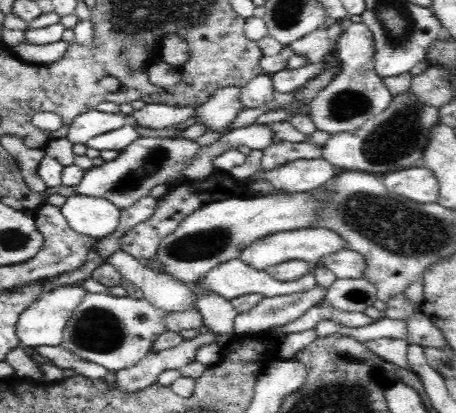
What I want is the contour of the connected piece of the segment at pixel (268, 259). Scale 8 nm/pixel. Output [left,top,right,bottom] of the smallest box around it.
[239,227,345,271]

